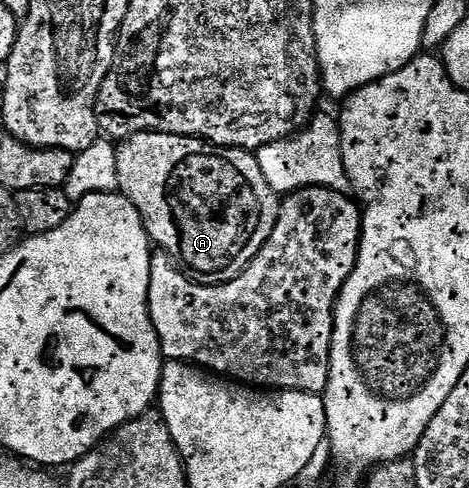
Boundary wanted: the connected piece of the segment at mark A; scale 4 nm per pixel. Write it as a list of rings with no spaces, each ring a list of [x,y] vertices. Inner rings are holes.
[[[134,133],[118,142],[116,163],[118,192],[137,207],[152,246],[178,262],[201,285],[232,281],[261,251],[279,217],[280,200],[269,183],[265,183],[265,175],[261,175],[258,156],[246,149],[212,145],[200,137]]]

